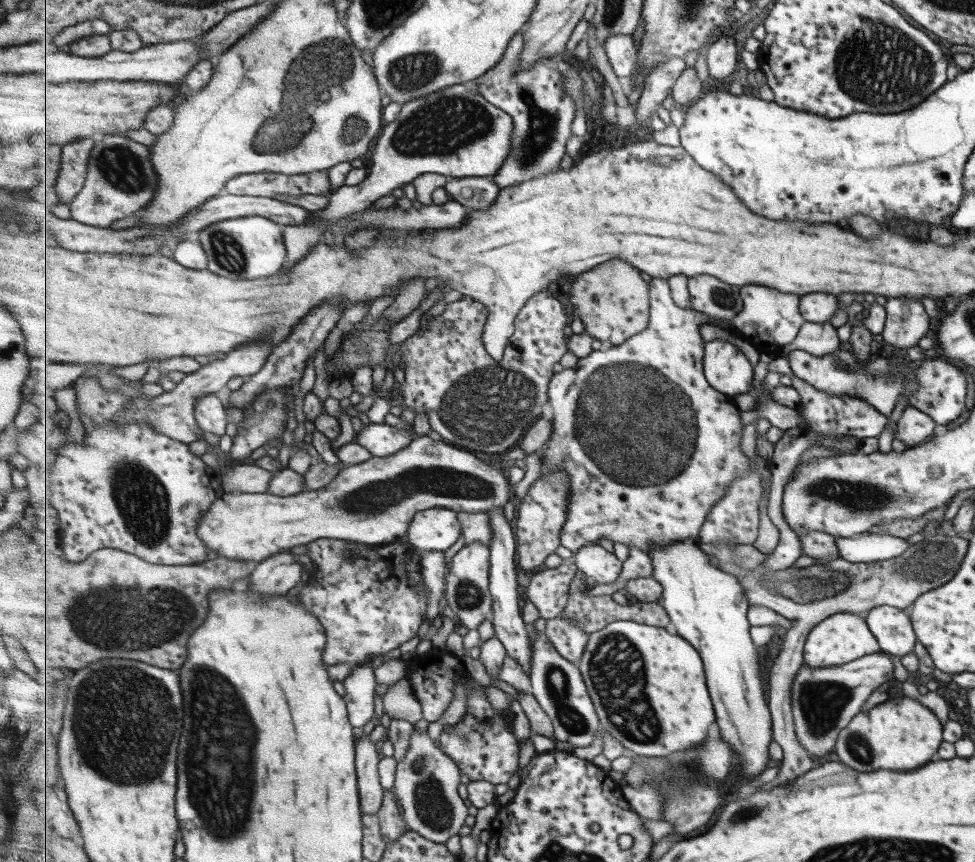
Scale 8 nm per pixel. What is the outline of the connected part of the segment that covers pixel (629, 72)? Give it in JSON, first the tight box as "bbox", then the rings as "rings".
{"bbox":[604,34,638,78],"rings":[[[611,34],[604,49],[617,77],[629,78],[635,74],[638,65],[638,48],[633,42],[632,35]]]}

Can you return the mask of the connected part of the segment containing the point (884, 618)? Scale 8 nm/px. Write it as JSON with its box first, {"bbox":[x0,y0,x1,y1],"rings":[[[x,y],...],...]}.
{"bbox":[863,606,917,656],"rings":[[[877,606],[863,616],[879,648],[894,656],[906,656],[917,643],[909,616],[889,606]]]}

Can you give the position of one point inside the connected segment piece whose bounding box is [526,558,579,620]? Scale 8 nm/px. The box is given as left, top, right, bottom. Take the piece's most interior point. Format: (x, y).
(549, 589)

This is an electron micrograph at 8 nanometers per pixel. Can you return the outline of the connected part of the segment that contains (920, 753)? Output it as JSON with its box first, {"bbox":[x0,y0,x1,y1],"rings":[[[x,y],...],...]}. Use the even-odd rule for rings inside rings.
{"bbox":[835,696,942,772],"rings":[[[907,696],[891,697],[874,705],[868,711],[859,712],[850,724],[839,731],[839,738],[835,744],[835,760],[853,768],[855,772],[873,772],[875,770],[913,770],[934,760],[936,750],[942,741],[942,724],[937,717],[915,699]]]}

